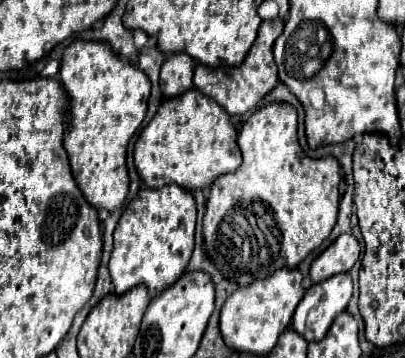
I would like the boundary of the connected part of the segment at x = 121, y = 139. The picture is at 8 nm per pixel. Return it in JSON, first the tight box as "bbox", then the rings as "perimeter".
{"bbox":[60,42,150,210],"perimeter":[[[72,42],[60,62],[60,82],[70,98],[70,130],[64,148],[82,194],[94,208],[114,210],[128,194],[126,148],[146,116],[150,96],[148,76],[124,62],[104,42]]]}

